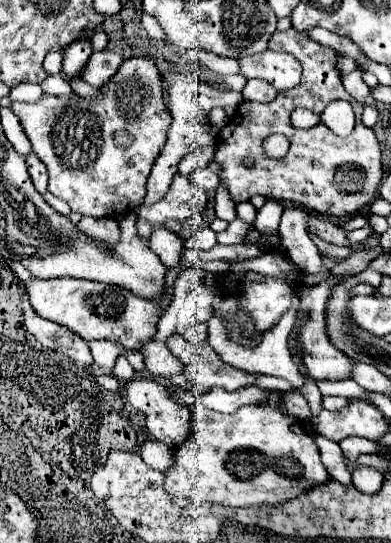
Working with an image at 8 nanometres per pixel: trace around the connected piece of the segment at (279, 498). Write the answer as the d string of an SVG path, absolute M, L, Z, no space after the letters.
M268 391L266 403L244 405L234 415L224 415L206 409L196 403L190 405L192 431L190 437L174 449L174 463L164 473L164 489L172 497L202 499L208 503L220 503L228 507L248 507L256 503L276 505L294 499L300 493L328 481L328 471L324 469L314 437L304 429L298 417L280 409L280 391Z

